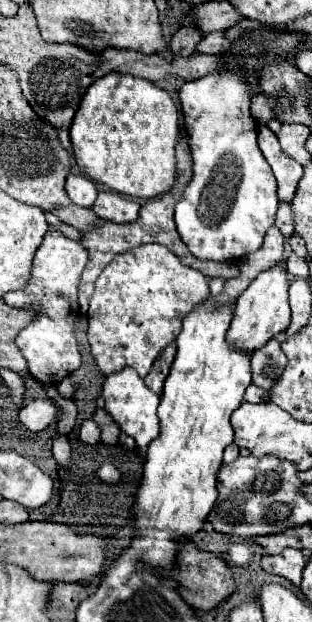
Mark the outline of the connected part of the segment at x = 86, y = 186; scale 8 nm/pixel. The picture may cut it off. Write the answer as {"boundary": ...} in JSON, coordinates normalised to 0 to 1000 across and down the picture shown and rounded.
{"boundary":[[[221,280],[208,305],[215,305],[228,325],[247,328],[247,331],[292,334],[298,325],[304,325],[304,318],[311,318],[304,296],[279,283],[260,283],[260,280]]]}

